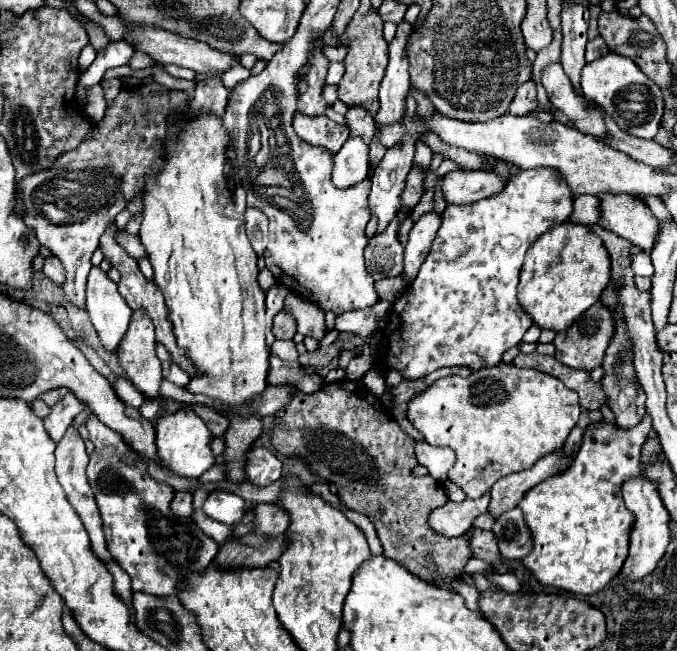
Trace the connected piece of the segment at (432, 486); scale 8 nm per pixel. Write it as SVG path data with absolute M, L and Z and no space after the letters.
M349 380L325 384L315 394L295 392L293 400L275 414L277 424L273 428L273 446L281 454L301 456L311 466L313 474L337 486L341 500L351 510L369 516L377 530L385 556L397 560L417 578L455 592L453 584L463 580L463 568L473 558L473 552L469 550L469 538L463 534L449 540L429 528L429 512L449 500L445 496L443 484L437 484L437 480L433 480L429 474L413 476L411 468L417 466L417 458L413 456L415 440L399 428L393 416L389 418L385 406L377 396L367 392L367 402L361 402L361 392L365 392L363 382Z

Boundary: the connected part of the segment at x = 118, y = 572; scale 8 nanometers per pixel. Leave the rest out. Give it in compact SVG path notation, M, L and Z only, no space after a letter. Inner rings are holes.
M69 428L67 434L63 436L63 440L57 444L57 450L55 450L55 474L67 494L67 500L71 502L71 506L75 508L75 512L79 514L79 518L83 520L85 524L85 530L89 532L89 538L91 538L91 546L93 546L93 552L107 564L109 572L113 574L115 578L115 588L117 588L117 594L131 606L131 582L129 582L129 576L113 562L109 550L107 550L107 544L105 544L105 538L103 538L103 528L101 528L101 516L99 516L99 510L97 510L97 504L95 504L95 498L93 498L93 490L87 482L87 474L85 474L85 468L87 468L87 462L89 462L89 456L85 452L85 444L83 440L79 438L79 432L75 428Z

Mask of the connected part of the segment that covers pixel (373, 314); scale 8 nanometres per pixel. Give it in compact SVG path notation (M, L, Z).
M379 300L373 308L345 312L345 314L335 318L335 330L339 330L339 332L355 332L355 334L363 336L369 342L373 332L377 330L377 320L387 316L389 306L391 306L389 302Z

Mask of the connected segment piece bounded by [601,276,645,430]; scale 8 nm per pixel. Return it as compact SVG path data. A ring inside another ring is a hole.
M611 276L609 284L605 286L605 292L601 292L601 302L611 310L613 320L615 320L615 332L613 332L613 340L605 352L605 360L601 364L603 368L603 378L601 378L601 388L605 388L605 394L609 396L609 408L615 414L615 422L619 428L629 430L633 426L637 426L643 416L645 416L645 392L637 382L635 376L635 368L633 368L633 350L631 350L631 338L629 338L629 330L627 324L623 322L623 318L617 312L617 300L619 300L619 286L621 282L615 282L615 278Z

